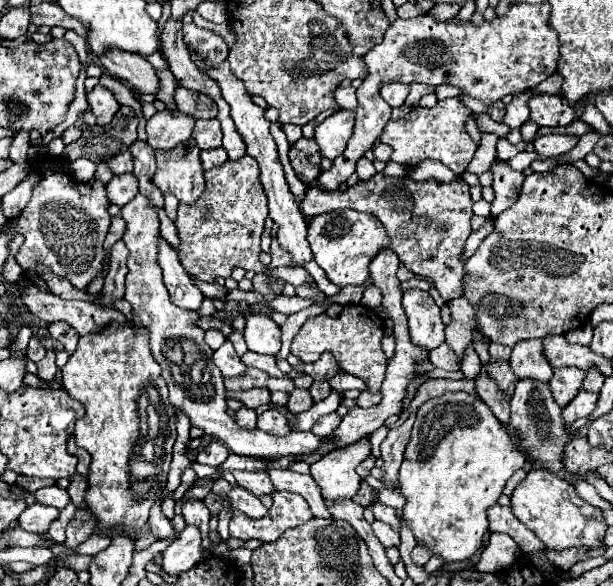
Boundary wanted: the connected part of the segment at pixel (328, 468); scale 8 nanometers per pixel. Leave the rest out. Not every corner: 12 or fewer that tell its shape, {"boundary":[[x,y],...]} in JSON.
{"boundary":[[359,440],[309,466],[325,502],[353,498],[361,478],[355,468],[371,454]]}

